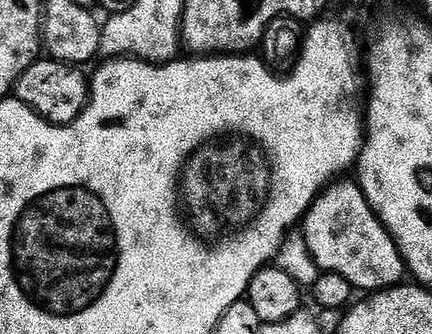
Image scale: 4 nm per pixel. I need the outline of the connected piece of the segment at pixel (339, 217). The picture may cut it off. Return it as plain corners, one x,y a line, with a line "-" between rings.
335,181
330,185
324,187
323,192
315,198
313,205
307,210
306,215
301,220
301,234
305,237
305,241
309,245
309,253
313,257
313,261
319,266
320,272
328,271
329,273
341,273
341,277
345,277
345,281
351,283
352,288
363,290
363,293
374,293
377,291
385,291
389,287
400,286
404,282
403,275
405,276
405,264
401,253
399,252
398,245
393,241
393,237
385,229
383,222
377,218
373,213
373,209
369,205
369,201
365,197
365,193
359,188
358,182
351,181
351,183
339,183
343,181

